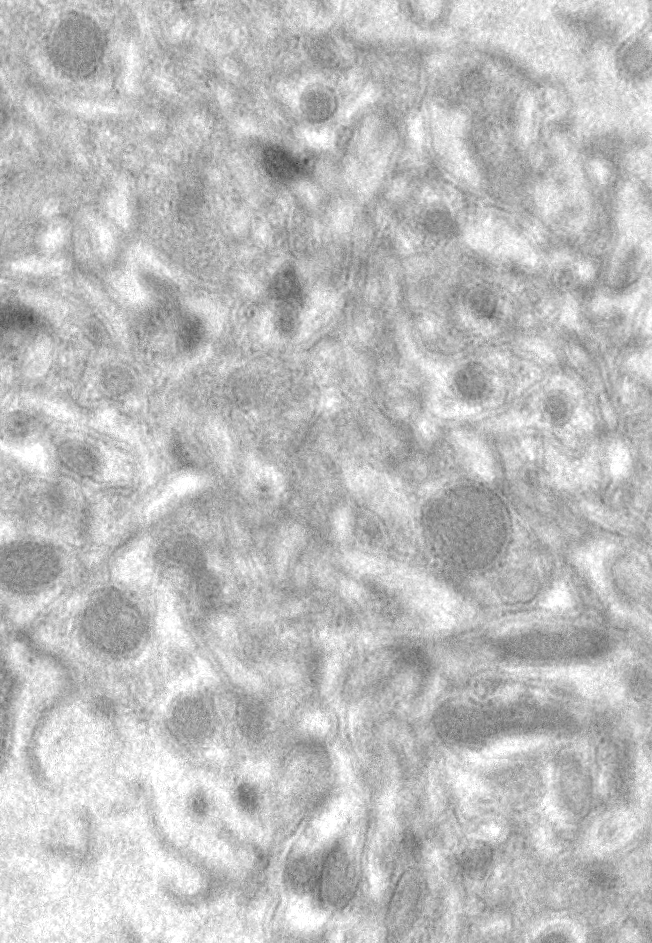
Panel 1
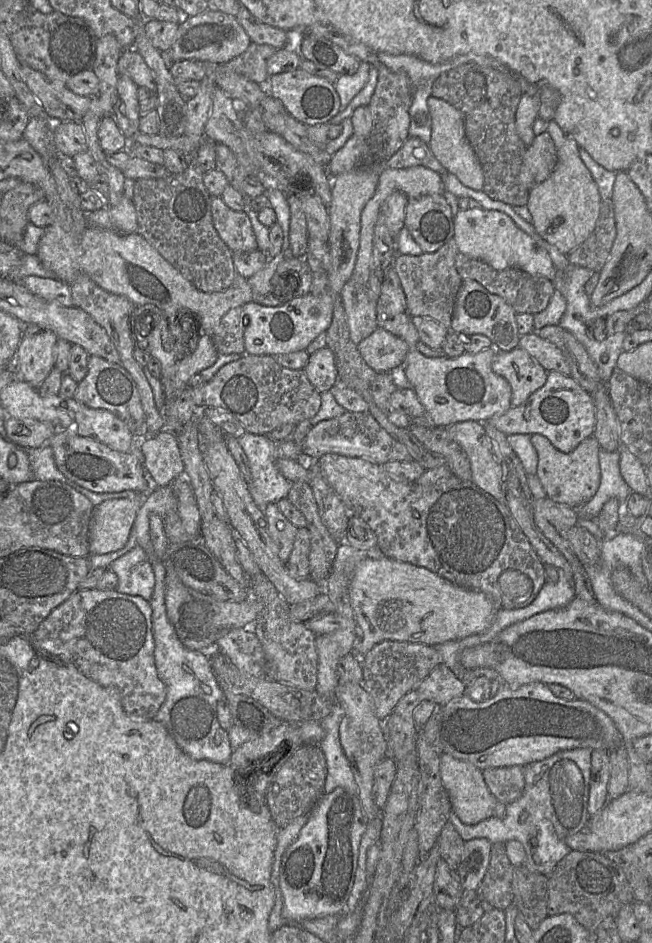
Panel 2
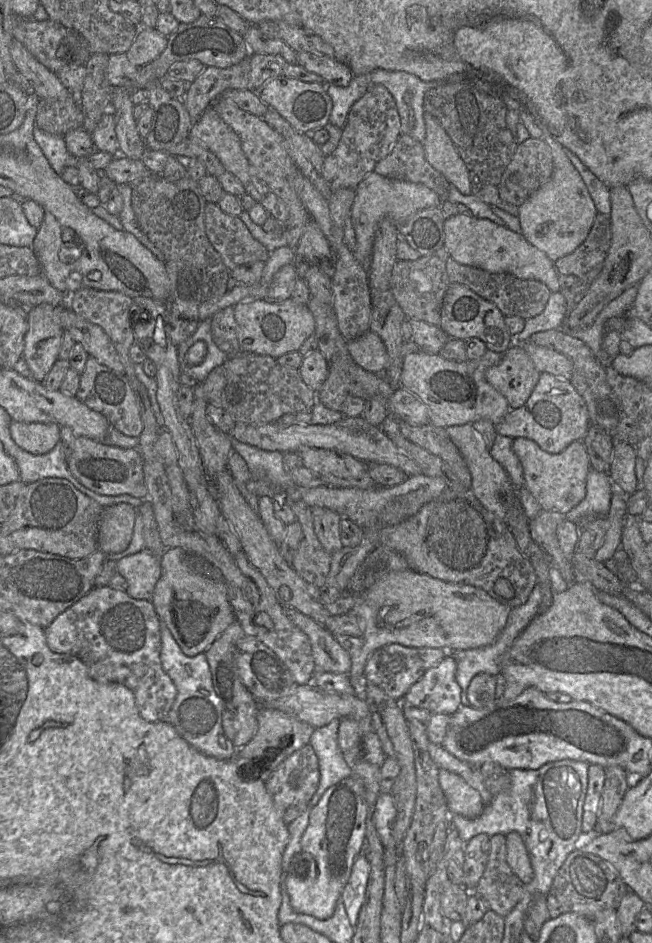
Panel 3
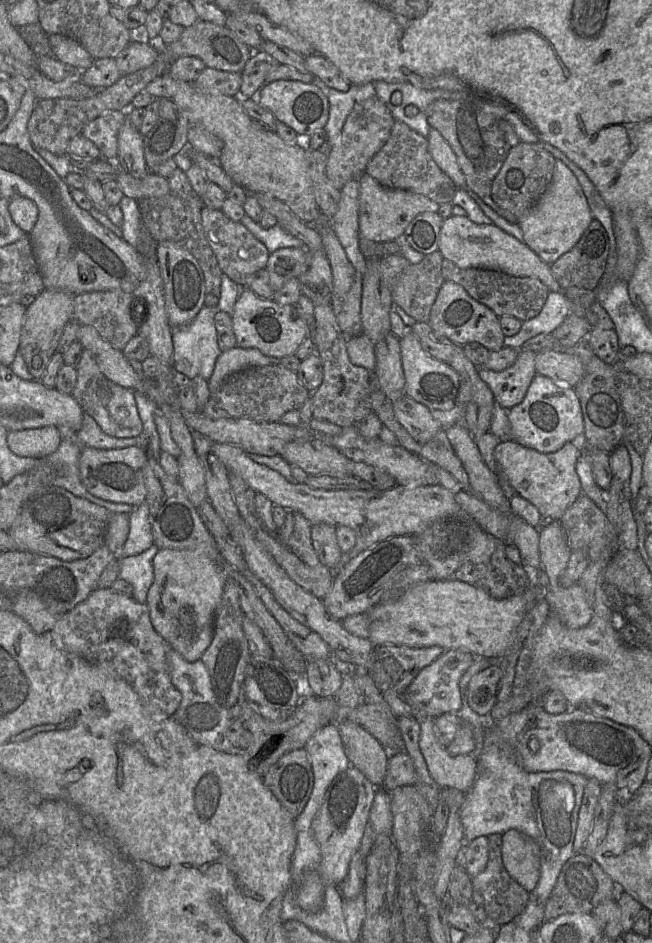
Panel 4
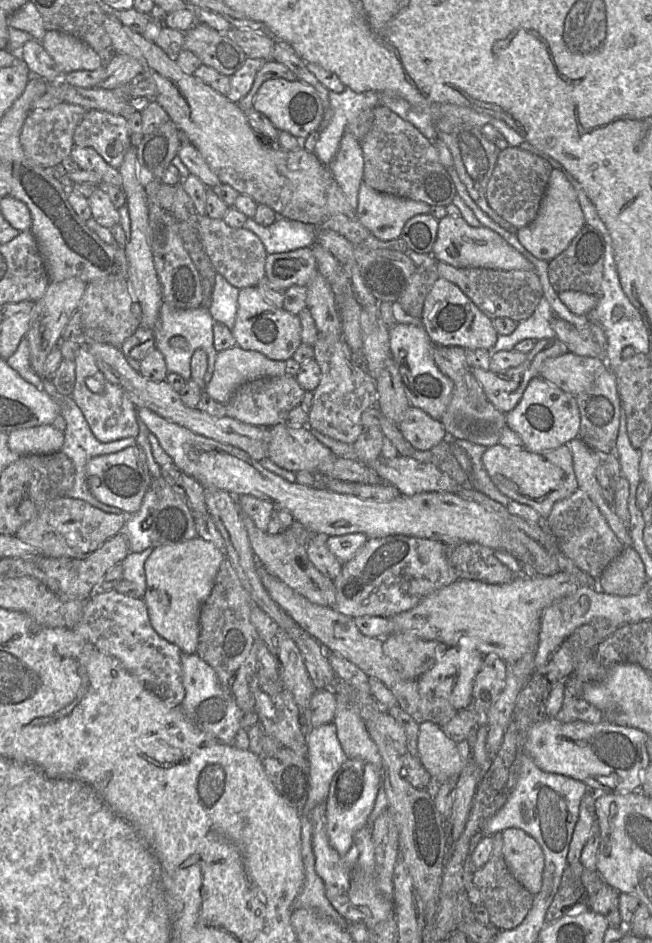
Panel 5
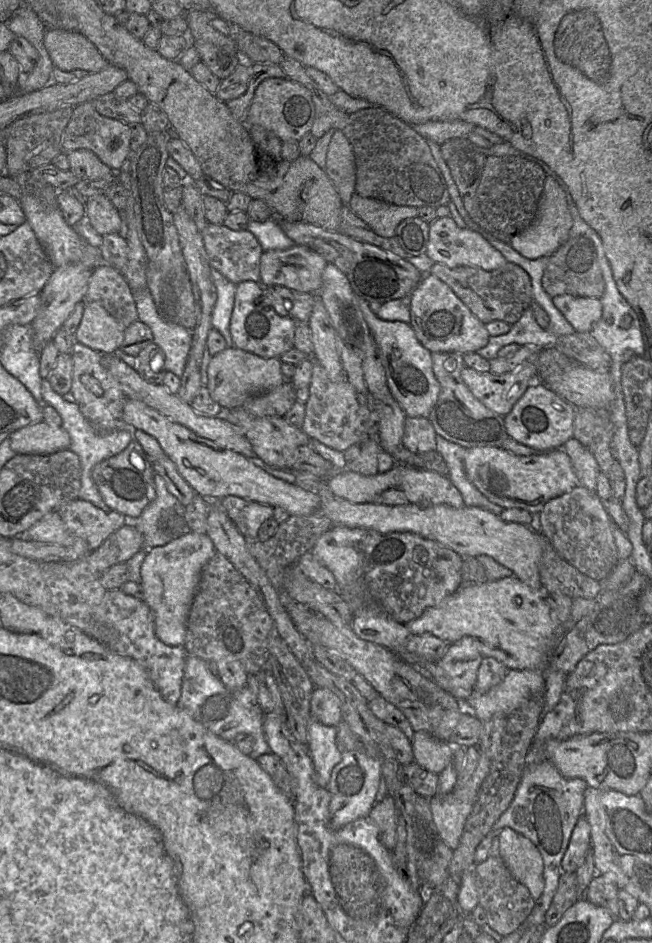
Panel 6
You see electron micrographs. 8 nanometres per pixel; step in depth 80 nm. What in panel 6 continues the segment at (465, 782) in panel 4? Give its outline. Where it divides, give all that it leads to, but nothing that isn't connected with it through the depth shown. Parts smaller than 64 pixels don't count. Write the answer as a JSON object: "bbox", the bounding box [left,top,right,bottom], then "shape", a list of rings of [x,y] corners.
{"bbox":[412,731,455,774],"shape":[[[426,731],[415,732],[412,745],[415,762],[430,772],[440,774],[453,761],[455,747]]]}

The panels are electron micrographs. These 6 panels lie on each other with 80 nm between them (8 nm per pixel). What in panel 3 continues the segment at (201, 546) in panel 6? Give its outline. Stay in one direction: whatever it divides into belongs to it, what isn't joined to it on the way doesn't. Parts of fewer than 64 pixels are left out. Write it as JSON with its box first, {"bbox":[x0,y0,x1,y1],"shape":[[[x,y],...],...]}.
{"bbox":[151,548,236,657],"shape":[[[169,548],[160,557],[161,576],[151,602],[173,638],[188,657],[205,653],[217,638],[236,621],[228,600],[225,582],[213,581],[192,573],[184,564],[186,550]]]}

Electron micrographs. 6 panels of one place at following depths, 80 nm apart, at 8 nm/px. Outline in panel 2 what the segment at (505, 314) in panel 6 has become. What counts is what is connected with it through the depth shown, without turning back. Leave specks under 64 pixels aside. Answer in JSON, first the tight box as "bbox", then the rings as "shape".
{"bbox":[455,253,555,315],"shape":[[[462,253],[457,254],[455,266],[462,280],[475,280],[491,294],[502,297],[512,306],[516,314],[530,313],[534,315],[543,311],[555,291],[553,283],[545,277],[533,276],[516,268],[495,270],[485,262],[470,258]]]}

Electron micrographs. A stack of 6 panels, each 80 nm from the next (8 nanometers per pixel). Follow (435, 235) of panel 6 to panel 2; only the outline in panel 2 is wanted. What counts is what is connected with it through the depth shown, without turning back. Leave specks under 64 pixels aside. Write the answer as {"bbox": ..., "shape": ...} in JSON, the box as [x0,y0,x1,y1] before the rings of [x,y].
{"bbox":[452,208,557,280],"shape":[[[483,208],[460,209],[453,218],[453,227],[452,238],[459,253],[483,261],[495,270],[516,268],[533,276],[554,280],[557,269],[547,251],[520,230],[504,213]]]}

